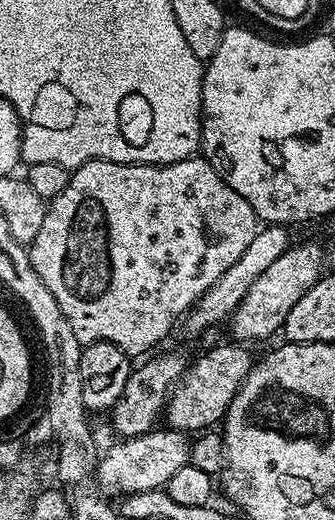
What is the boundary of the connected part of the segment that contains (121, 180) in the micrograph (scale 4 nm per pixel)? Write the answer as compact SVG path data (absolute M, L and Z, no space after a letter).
M204 157L184 158L166 166L108 162L94 158L92 162L85 162L82 166L76 167L70 173L67 188L59 192L59 196L48 199L43 225L27 249L35 272L39 272L39 280L43 280L47 288L51 288L51 296L59 300L59 308L63 308L63 316L67 316L67 324L71 324L71 332L75 332L75 336L82 344L107 341L117 345L128 356L135 354L145 356L150 353L148 350L152 346L159 345L172 330L174 333L175 324L180 323L185 313L201 299L203 292L211 289L215 280L219 280L219 276L223 276L223 272L227 272L227 268L231 268L231 264L235 264L235 260L243 256L247 244L255 240L258 229L259 219L251 204L247 204L247 200L243 200L243 196L235 192L235 188L225 183L219 172L215 172L215 168L211 168L211 164L205 161Z

